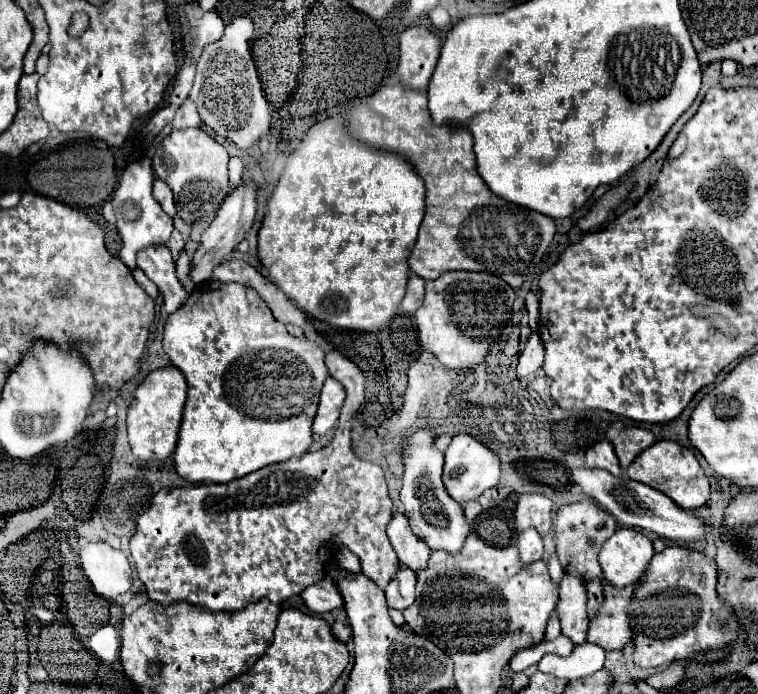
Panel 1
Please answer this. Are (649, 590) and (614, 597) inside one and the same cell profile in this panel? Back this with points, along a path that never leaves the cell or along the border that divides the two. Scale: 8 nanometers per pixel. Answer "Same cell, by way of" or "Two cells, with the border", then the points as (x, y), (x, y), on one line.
Two cells, with the border (634, 642), (635, 631), (631, 628), (631, 615), (627, 612), (627, 608), (632, 604), (635, 590), (640, 586), (639, 582)

